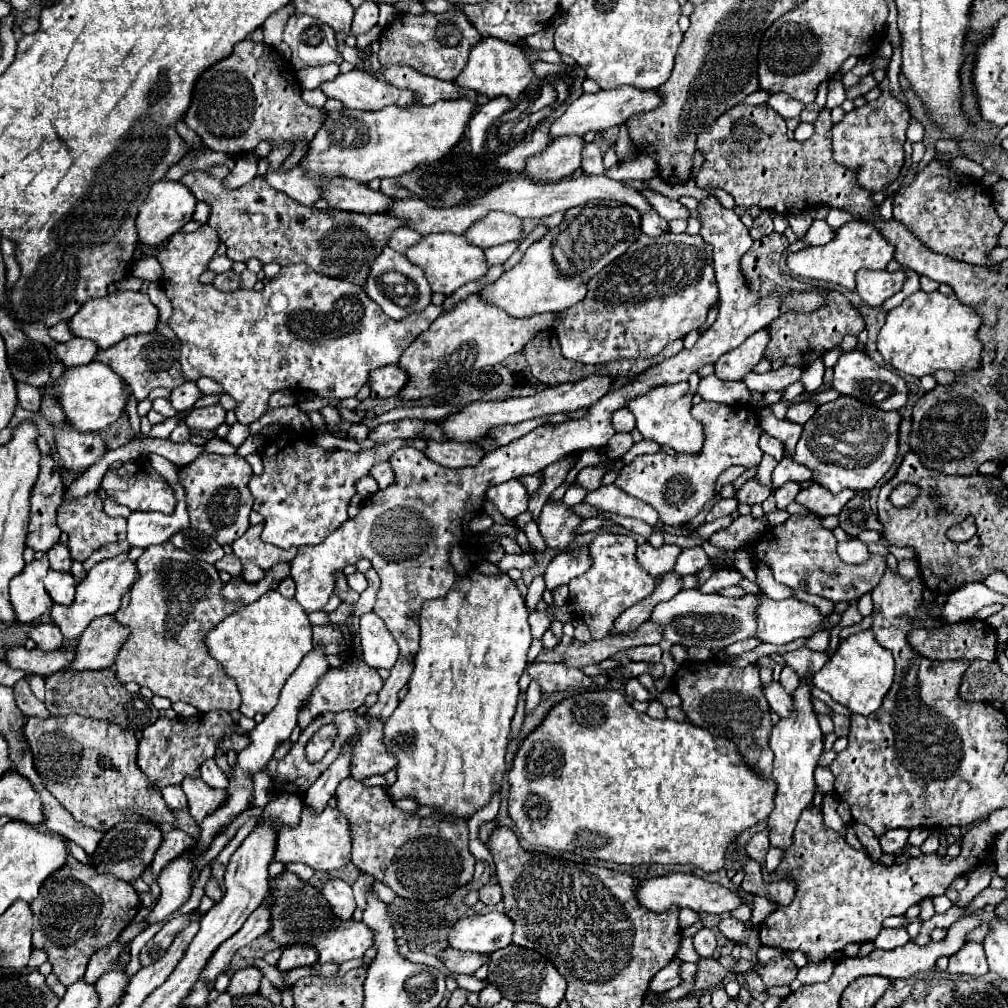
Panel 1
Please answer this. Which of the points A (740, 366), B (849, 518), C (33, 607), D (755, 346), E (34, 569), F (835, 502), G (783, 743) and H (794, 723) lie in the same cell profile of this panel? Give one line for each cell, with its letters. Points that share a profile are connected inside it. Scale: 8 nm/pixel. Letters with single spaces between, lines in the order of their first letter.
A D
B
C E
F
G H

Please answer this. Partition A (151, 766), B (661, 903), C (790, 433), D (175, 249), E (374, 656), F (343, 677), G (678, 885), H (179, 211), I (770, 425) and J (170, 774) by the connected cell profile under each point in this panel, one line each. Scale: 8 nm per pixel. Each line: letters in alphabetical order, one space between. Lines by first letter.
A J
B G
C I
D
E
F
H

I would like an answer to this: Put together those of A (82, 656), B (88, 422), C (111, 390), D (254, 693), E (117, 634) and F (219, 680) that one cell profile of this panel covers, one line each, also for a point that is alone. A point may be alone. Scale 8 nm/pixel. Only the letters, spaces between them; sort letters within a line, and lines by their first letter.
A E
B C
D
F

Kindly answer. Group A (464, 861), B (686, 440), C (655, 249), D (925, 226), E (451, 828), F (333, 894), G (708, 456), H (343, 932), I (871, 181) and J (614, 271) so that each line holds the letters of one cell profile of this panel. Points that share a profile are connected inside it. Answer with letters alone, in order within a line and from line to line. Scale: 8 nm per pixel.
A E
B
C J
D
F
G
H
I

